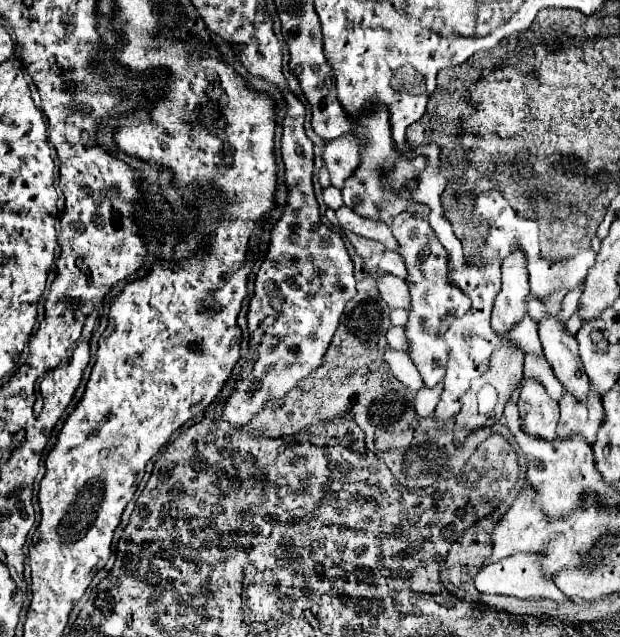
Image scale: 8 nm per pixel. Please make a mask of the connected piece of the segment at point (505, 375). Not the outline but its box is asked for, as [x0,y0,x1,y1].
[455,344,525,444]

